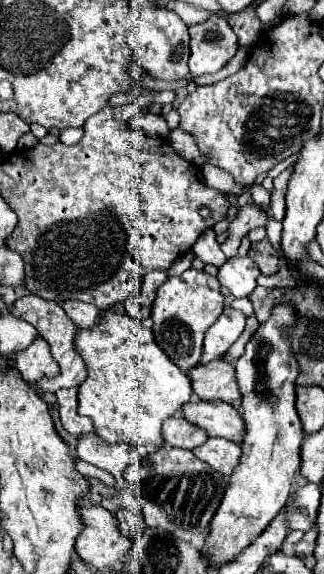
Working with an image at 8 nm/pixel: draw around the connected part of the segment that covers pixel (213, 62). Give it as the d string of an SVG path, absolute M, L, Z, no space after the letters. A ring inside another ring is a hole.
M211 16L203 24L189 26L191 76L219 72L237 52L237 36L223 16Z

